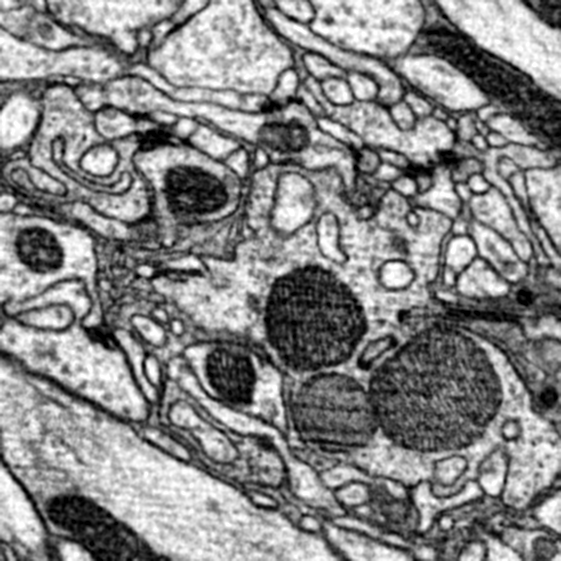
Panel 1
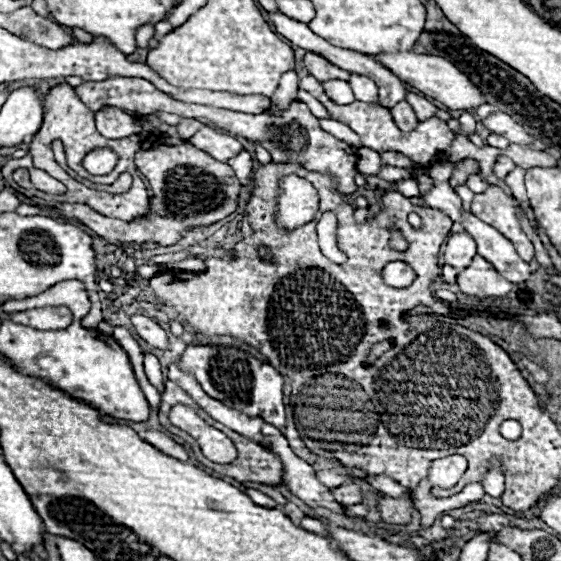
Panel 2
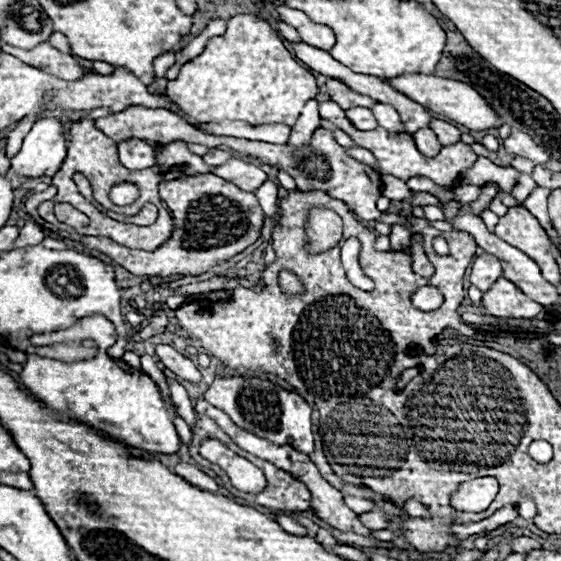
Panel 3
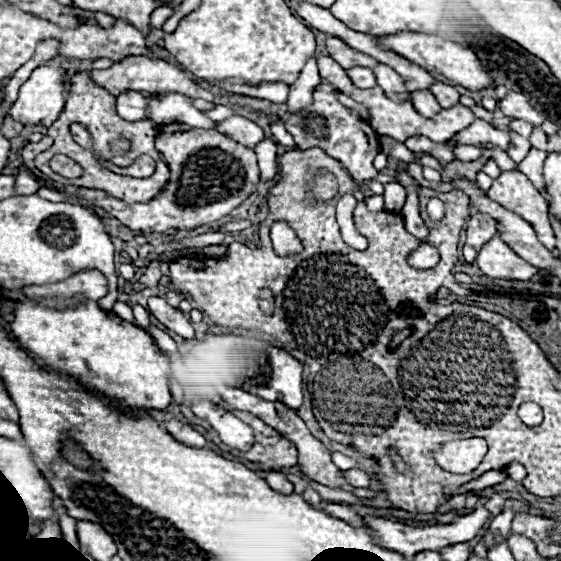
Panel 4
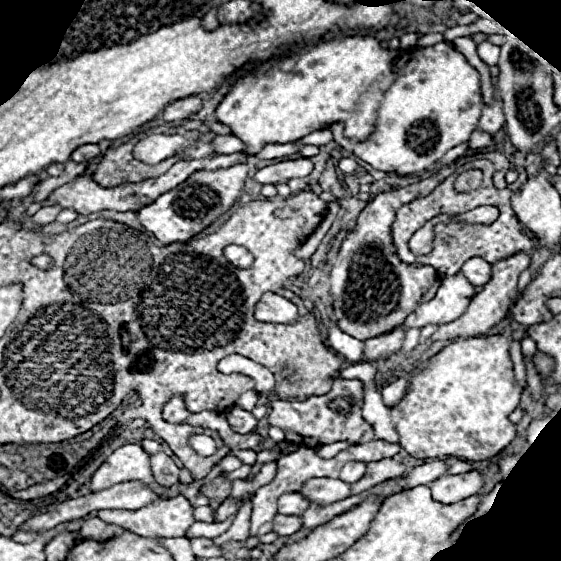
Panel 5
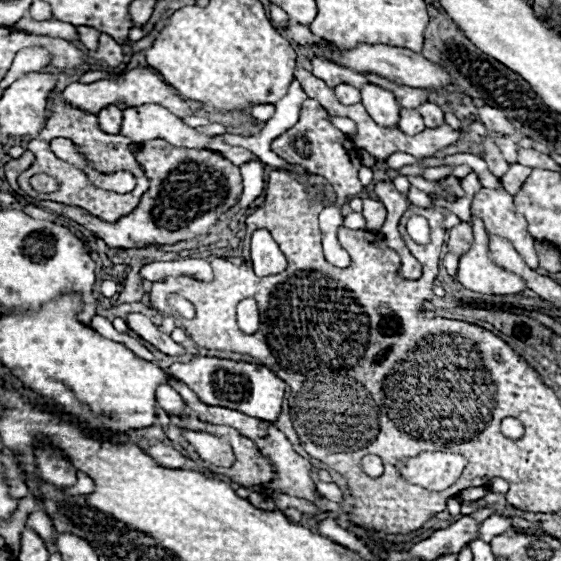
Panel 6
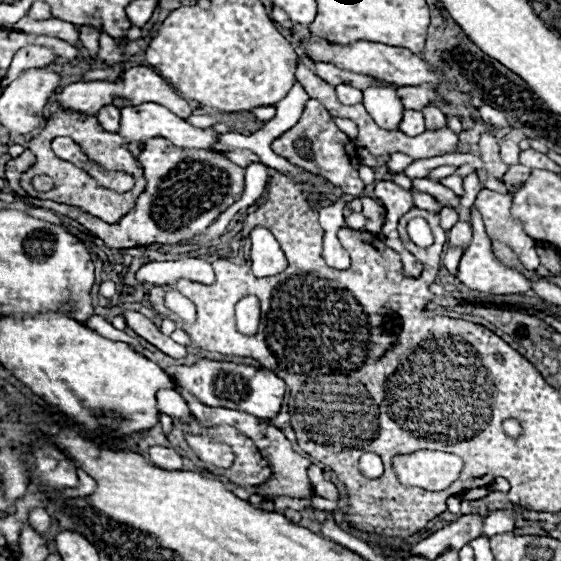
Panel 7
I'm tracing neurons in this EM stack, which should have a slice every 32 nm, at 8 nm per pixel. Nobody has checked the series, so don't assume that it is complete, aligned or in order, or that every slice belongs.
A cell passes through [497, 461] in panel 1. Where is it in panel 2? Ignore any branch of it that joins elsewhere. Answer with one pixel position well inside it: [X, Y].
[494, 482]

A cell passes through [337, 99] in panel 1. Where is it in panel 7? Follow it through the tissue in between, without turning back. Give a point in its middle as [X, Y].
[348, 95]

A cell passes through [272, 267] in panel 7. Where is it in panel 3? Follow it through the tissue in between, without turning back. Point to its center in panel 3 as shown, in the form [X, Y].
[290, 283]

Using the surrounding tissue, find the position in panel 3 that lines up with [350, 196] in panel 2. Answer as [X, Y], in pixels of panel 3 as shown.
[374, 222]

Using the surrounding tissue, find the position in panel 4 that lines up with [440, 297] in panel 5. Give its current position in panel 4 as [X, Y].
[173, 117]

